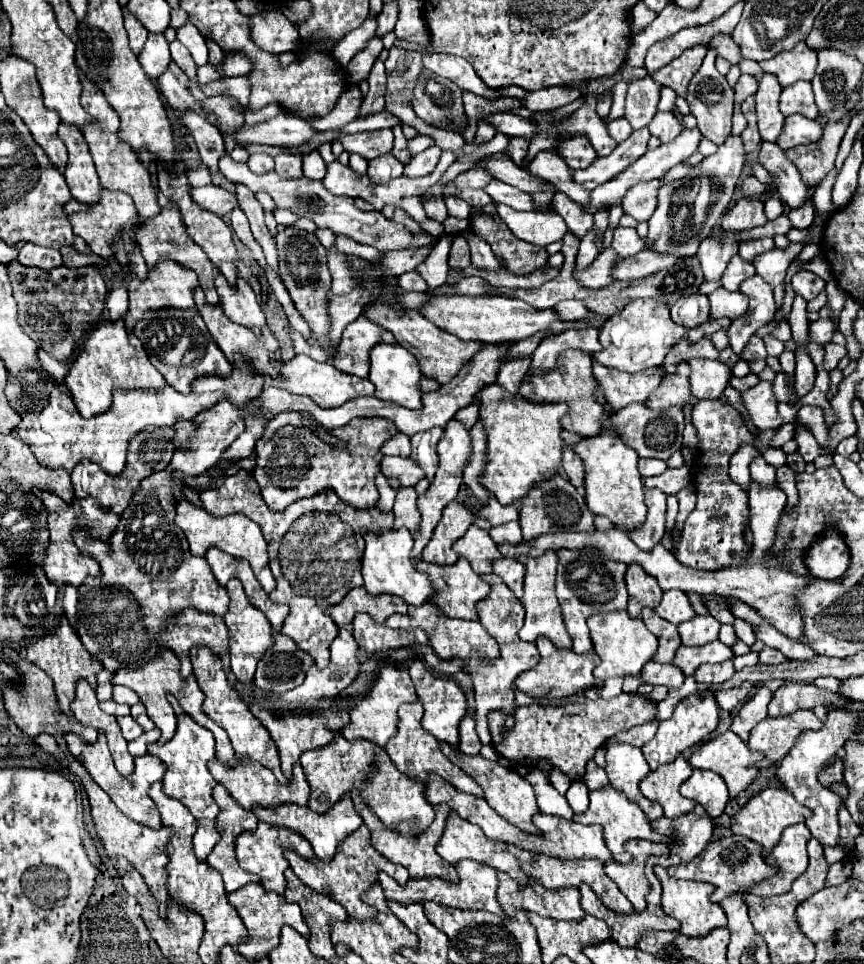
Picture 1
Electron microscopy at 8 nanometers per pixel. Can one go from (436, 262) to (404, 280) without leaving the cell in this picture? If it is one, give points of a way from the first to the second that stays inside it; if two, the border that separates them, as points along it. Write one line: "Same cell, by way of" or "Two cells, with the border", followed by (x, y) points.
Two cells, with the border (417, 268), (417, 271), (419, 271), (421, 277), (423, 277), (423, 279), (425, 280), (425, 283), (427, 283), (427, 285), (430, 287), (430, 290)

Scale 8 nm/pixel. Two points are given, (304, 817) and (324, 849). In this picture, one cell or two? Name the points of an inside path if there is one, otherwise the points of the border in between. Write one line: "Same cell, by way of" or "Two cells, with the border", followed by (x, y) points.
Same cell, by way of (328, 836)

